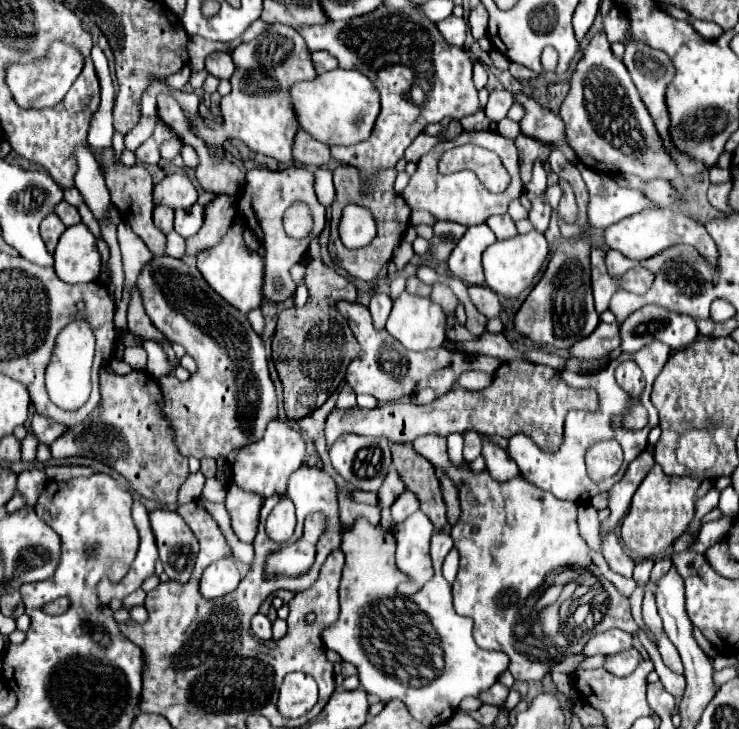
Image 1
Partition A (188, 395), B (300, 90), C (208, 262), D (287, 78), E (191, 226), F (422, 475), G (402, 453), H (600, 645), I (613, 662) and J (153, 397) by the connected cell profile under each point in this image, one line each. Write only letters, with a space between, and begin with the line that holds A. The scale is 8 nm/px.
A
B
C
D
E
F G
H
I
J

